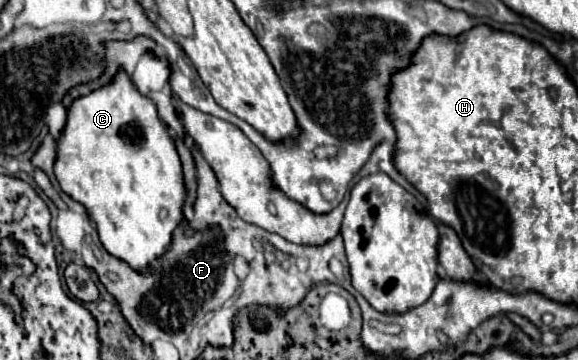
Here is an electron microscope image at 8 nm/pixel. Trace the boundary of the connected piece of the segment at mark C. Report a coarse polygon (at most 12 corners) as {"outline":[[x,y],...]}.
{"outline":[[125,71],[71,103],[53,169],[137,271],[185,187]]}

